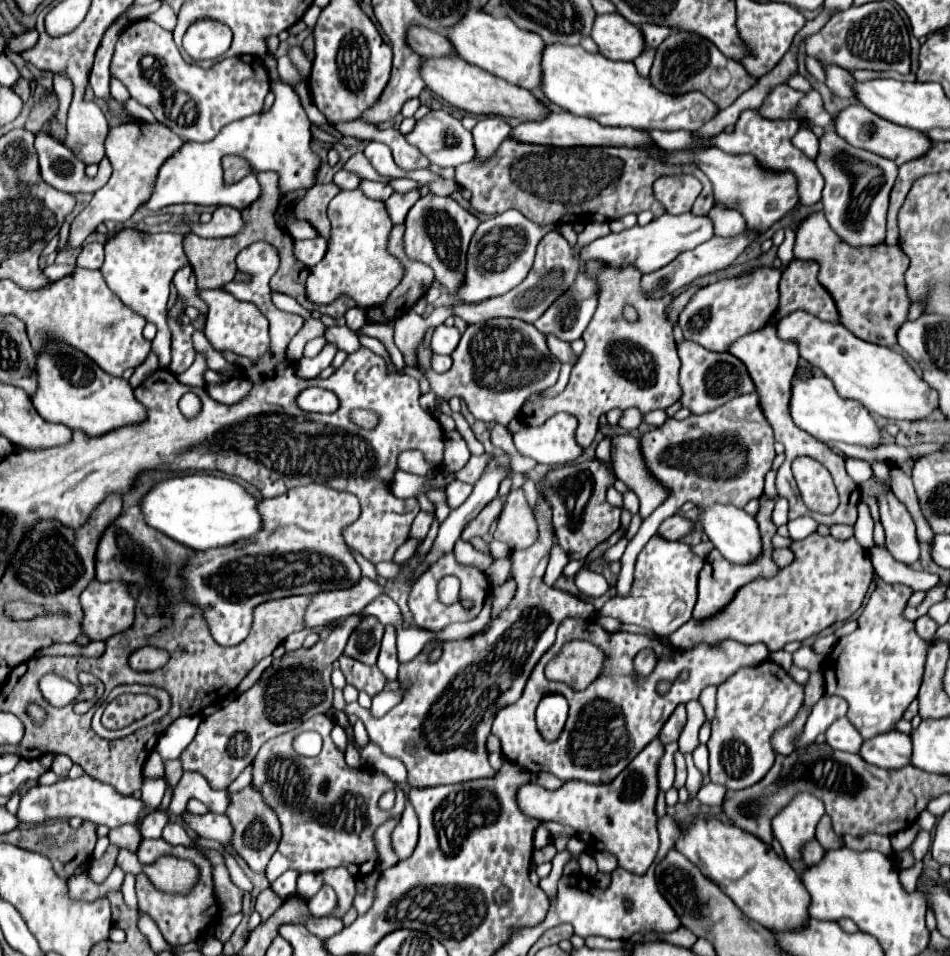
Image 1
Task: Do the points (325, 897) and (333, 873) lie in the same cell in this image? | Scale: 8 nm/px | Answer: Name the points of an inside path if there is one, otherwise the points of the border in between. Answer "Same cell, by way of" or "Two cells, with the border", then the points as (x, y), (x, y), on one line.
Two cells, with the border (323, 884), (326, 884), (327, 886), (332, 886), (333, 890), (337, 892), (336, 908), (333, 909), (333, 912), (329, 916)

